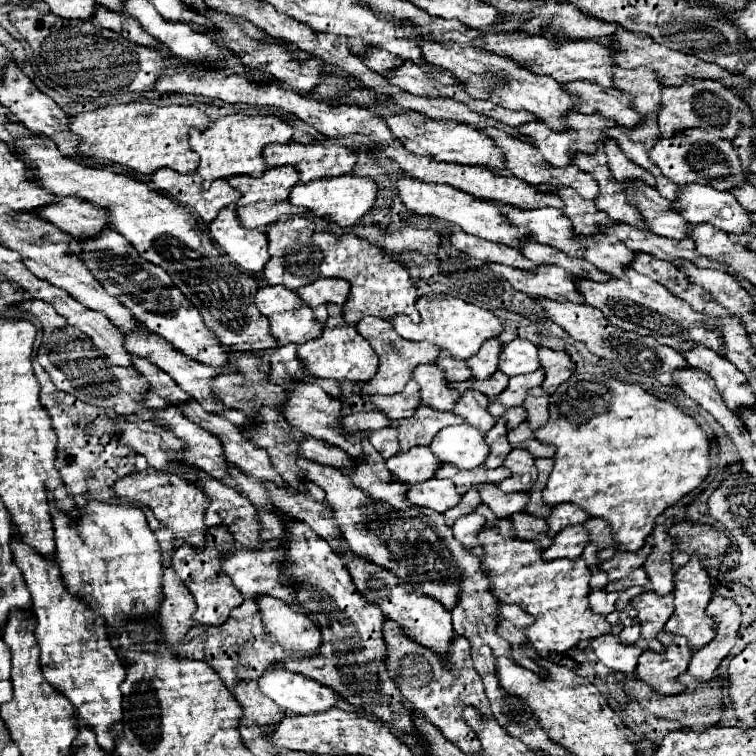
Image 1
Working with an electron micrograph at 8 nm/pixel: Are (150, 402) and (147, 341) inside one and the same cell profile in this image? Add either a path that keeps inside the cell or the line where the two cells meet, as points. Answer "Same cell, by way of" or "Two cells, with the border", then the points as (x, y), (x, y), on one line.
Two cells, with the border (132, 355), (146, 358), (151, 364), (161, 368), (163, 372), (166, 372), (175, 380), (181, 390), (184, 390), (192, 397)

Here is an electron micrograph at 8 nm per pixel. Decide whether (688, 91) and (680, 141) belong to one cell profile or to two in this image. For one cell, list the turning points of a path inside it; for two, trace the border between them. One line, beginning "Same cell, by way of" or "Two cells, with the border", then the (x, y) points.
Two cells, with the border (660, 137), (670, 138), (679, 130), (699, 127), (713, 133), (717, 138), (732, 141)

